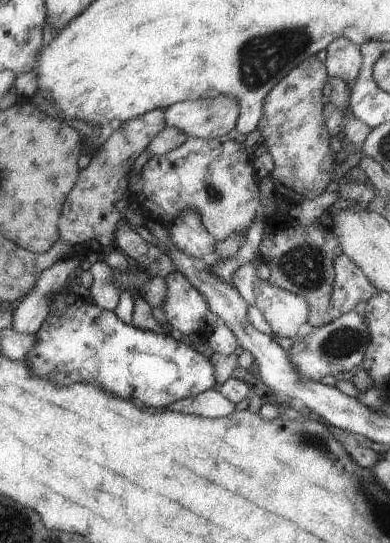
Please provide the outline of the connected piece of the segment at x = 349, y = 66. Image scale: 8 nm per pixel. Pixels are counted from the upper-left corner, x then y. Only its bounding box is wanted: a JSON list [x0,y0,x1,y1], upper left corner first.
[323,38,363,87]

